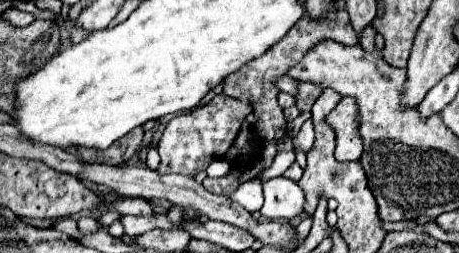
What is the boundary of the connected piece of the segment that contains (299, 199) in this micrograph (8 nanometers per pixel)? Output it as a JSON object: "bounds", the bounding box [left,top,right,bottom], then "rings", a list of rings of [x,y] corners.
{"bounds":[261,177,305,219],"rings":[[[273,177],[263,183],[265,203],[261,215],[267,219],[293,219],[303,215],[305,193],[299,187],[299,193],[293,193],[297,183],[287,177]]]}

